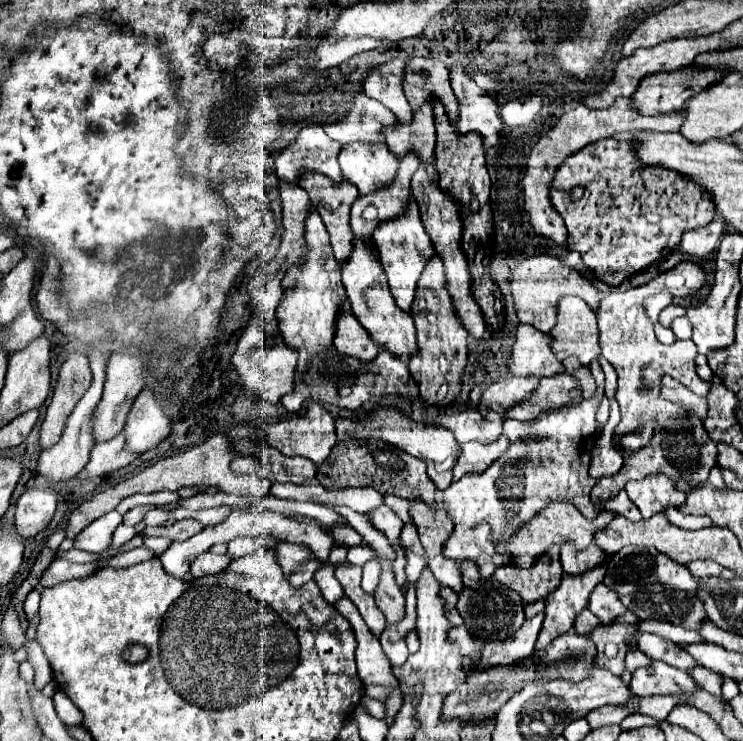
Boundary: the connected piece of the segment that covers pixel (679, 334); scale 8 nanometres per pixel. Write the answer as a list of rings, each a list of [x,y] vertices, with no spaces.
[[[679,317],[673,321],[671,329],[678,339],[685,340],[692,337],[693,329],[692,327],[688,327],[688,323],[690,322],[687,317]]]

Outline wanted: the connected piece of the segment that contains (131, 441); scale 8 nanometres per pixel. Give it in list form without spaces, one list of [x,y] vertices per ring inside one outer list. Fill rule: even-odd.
[[[142,389],[136,397],[124,425],[126,445],[134,453],[144,453],[156,447],[170,435],[170,419],[160,407],[152,389]]]

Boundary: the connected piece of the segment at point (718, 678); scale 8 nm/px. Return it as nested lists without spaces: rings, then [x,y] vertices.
[[[694,667],[688,673],[692,679],[698,681],[700,687],[704,687],[704,691],[721,698],[722,675],[714,673],[710,669],[704,669],[704,667]]]

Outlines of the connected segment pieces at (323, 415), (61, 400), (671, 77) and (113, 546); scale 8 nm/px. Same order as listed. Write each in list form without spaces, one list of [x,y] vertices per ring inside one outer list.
[[[310,401],[310,403],[306,403],[304,413],[292,415],[290,419],[282,419],[280,423],[272,425],[272,433],[270,431],[266,433],[266,443],[270,443],[272,447],[276,447],[276,443],[280,443],[280,453],[286,457],[300,455],[300,457],[306,457],[306,459],[314,461],[316,465],[320,465],[336,443],[334,419],[324,407],[320,407],[320,403]]]
[[[68,353],[66,361],[60,367],[60,375],[52,393],[52,401],[46,409],[46,417],[42,421],[40,431],[40,445],[46,449],[48,445],[56,443],[60,439],[60,433],[64,429],[64,421],[68,413],[72,411],[72,405],[84,395],[84,389],[88,389],[92,381],[92,373],[88,373],[88,359],[84,353]]]
[[[686,67],[686,69],[678,69],[672,73],[652,73],[648,77],[644,77],[638,85],[638,89],[634,91],[632,99],[632,107],[642,113],[642,115],[662,115],[662,113],[674,113],[680,111],[684,107],[684,103],[694,97],[696,93],[700,93],[700,89],[706,89],[712,81],[718,81],[722,77],[720,71],[714,69],[694,69],[694,67]]]
[[[120,525],[116,531],[114,531],[114,539],[112,539],[112,543],[110,543],[110,547],[108,547],[108,551],[118,551],[122,545],[126,545],[134,535],[138,535],[136,533],[136,529],[134,527],[126,527],[126,525]]]

